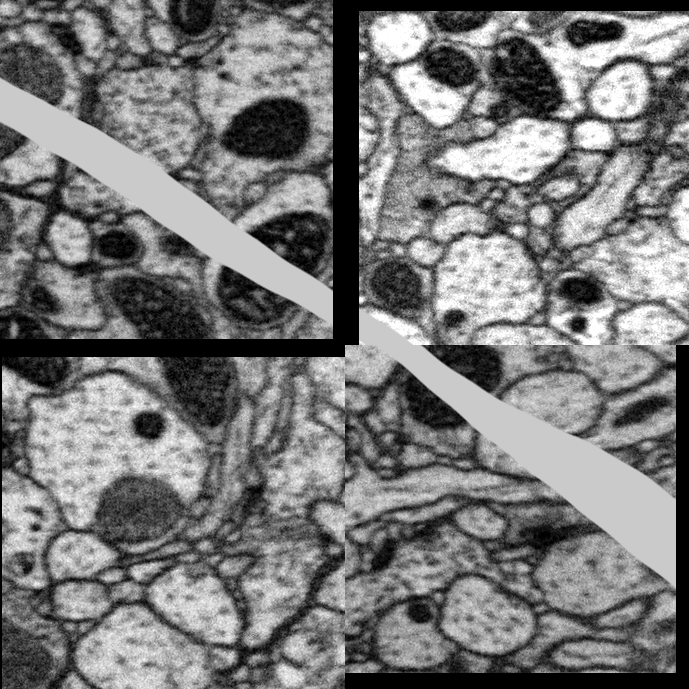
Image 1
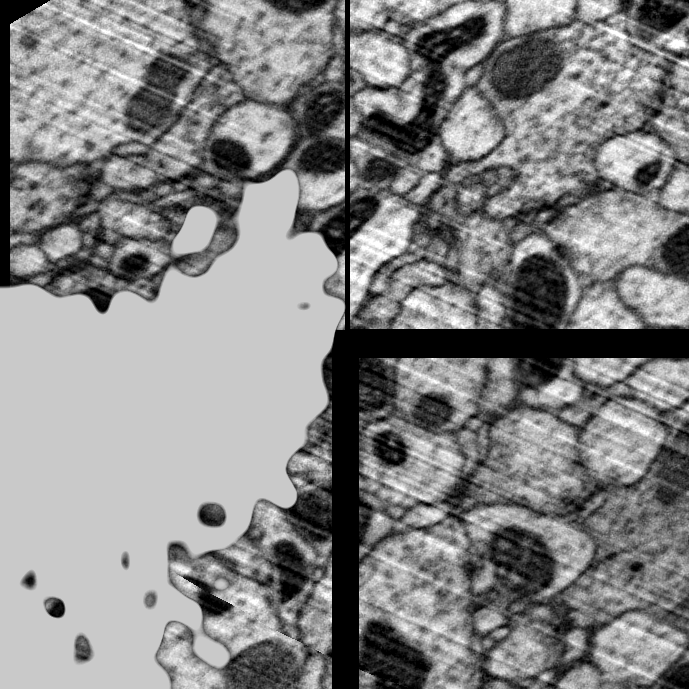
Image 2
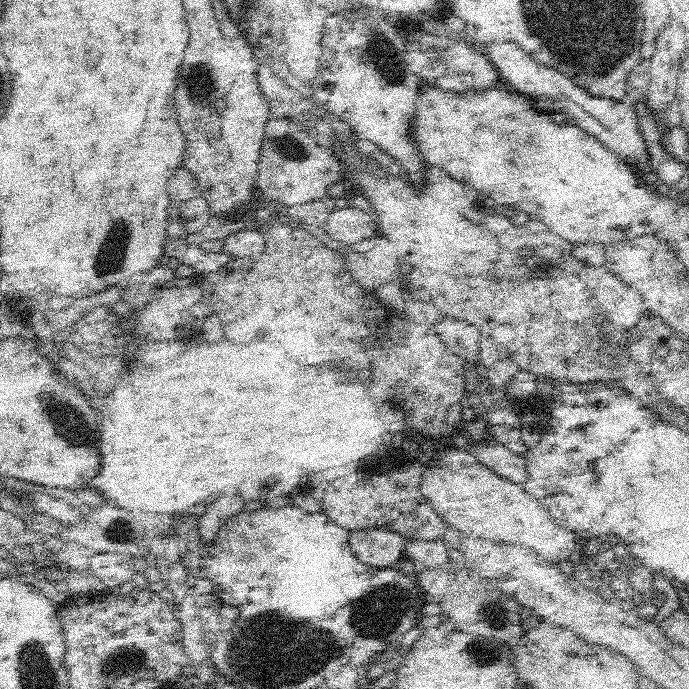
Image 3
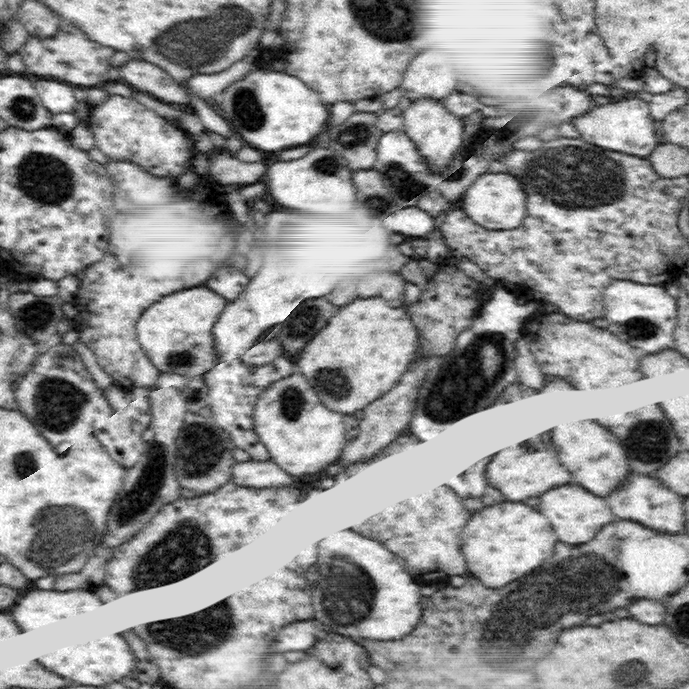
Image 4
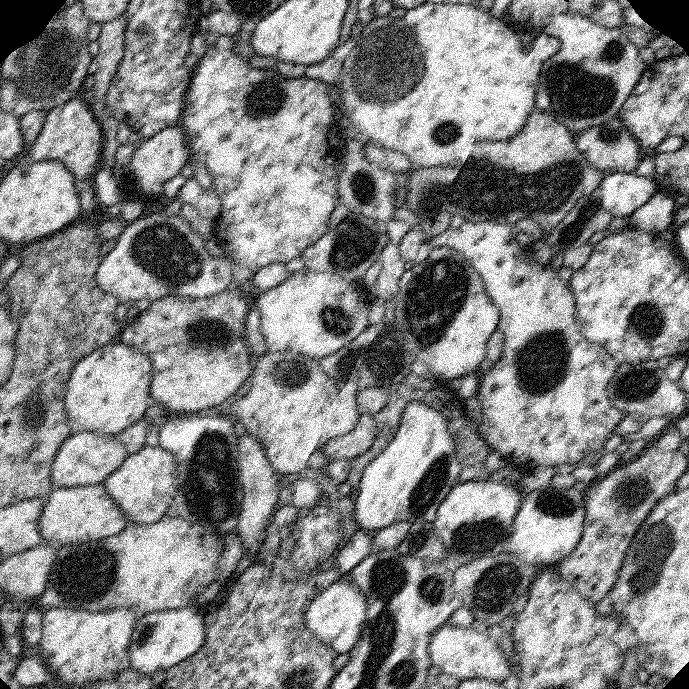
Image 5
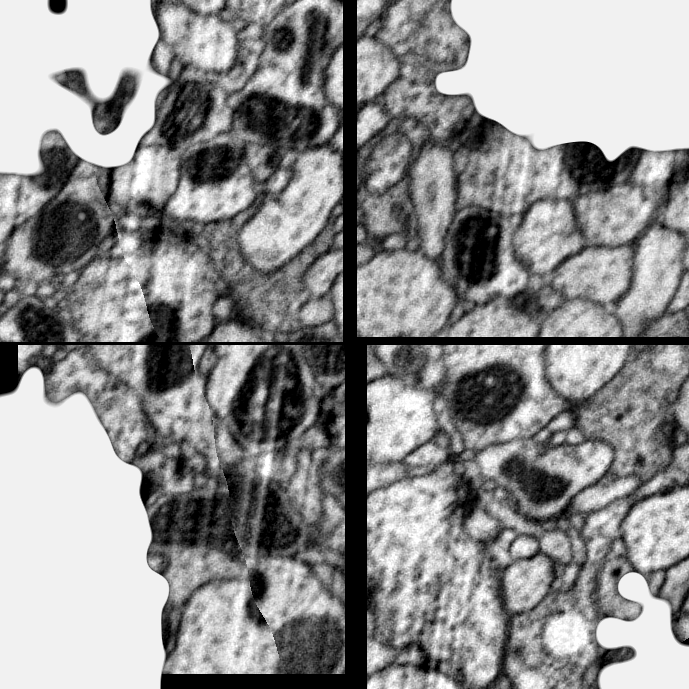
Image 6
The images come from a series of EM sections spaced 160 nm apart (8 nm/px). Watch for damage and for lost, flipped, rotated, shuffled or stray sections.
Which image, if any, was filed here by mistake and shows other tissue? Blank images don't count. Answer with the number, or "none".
3

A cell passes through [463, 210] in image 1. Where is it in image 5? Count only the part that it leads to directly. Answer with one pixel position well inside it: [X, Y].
[344, 448]

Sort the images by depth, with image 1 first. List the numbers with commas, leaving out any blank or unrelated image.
1, 6, 5, 2, 4

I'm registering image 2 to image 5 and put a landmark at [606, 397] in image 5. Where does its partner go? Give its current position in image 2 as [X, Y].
[160, 251]

